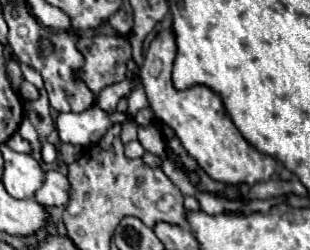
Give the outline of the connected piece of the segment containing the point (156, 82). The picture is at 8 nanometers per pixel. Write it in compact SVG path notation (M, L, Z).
M172 30L160 32L152 40L150 50L140 68L142 86L148 96L148 104L154 110L158 122L170 126L180 138L184 150L196 160L196 164L216 182L222 184L256 184L266 182L276 172L276 160L260 154L252 144L248 144L234 122L230 120L222 100L206 86L192 86L188 90L176 90L172 86L172 62L176 56L176 44Z

